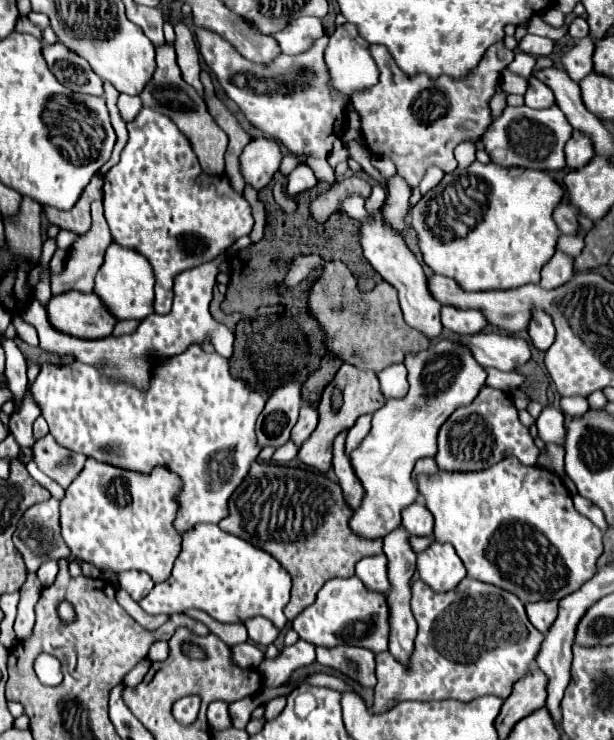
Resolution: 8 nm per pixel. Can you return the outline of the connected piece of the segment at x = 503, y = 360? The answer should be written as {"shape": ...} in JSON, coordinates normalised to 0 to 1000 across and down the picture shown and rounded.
{"shape":[[[782,450],[782,453],[752,455],[752,461],[765,474],[772,474],[775,488],[788,496],[805,496],[814,501],[837,501],[863,485],[860,464],[844,455]]]}

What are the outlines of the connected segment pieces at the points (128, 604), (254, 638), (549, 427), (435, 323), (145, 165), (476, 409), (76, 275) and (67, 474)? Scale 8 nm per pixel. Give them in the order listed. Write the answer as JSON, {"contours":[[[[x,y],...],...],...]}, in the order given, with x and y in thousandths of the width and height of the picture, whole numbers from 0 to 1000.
{"contours":[[[[192,796],[192,815],[238,850],[257,850],[274,836],[274,831],[241,831],[202,796]]],[[[410,834],[410,836],[397,839],[397,845],[410,869],[430,872],[430,874],[440,869],[440,845],[436,845],[433,836],[427,836],[427,834]]],[[[886,550],[879,558],[876,569],[876,588],[886,599],[902,599],[902,601],[919,601],[922,591],[922,577],[919,577],[919,561],[906,550]]],[[[609,250],[606,253],[606,264],[596,272],[596,282],[609,291],[612,299],[609,301],[590,301],[590,309],[586,309],[586,326],[590,326],[593,347],[622,372],[622,377],[632,377],[632,382],[638,382],[645,388],[661,436],[668,442],[681,445],[697,458],[710,458],[720,450],[720,436],[717,436],[717,415],[720,412],[704,401],[704,396],[697,391],[697,374],[694,374],[684,353],[678,350],[678,345],[664,336],[661,326],[648,315],[638,315],[638,309],[632,309],[622,301],[619,280],[622,280],[625,269],[629,269],[625,253],[622,250]]],[[[235,145],[228,155],[208,166],[212,188],[199,204],[199,215],[169,239],[169,282],[179,315],[189,328],[215,334],[241,347],[254,372],[254,407],[251,420],[270,426],[280,415],[283,372],[303,364],[316,364],[329,355],[349,353],[365,342],[388,320],[407,318],[414,296],[404,272],[384,261],[375,242],[362,236],[336,236],[322,231],[322,215],[300,180],[290,177],[283,164],[257,150]]],[[[792,520],[765,547],[746,550],[726,566],[723,577],[717,577],[713,612],[707,620],[717,636],[785,636],[831,615],[840,615],[850,628],[873,628],[879,609],[860,577],[847,572],[834,536]]],[[[153,296],[153,307],[117,331],[104,366],[98,372],[85,372],[85,396],[94,399],[98,393],[114,391],[150,393],[153,374],[169,353],[169,339],[179,331],[179,326],[182,320],[176,315],[173,301],[166,301],[166,296],[160,296],[156,301]]],[[[81,585],[55,599],[55,615],[65,636],[104,661],[124,647],[140,626],[140,615],[117,612],[114,607],[94,601]]]]}

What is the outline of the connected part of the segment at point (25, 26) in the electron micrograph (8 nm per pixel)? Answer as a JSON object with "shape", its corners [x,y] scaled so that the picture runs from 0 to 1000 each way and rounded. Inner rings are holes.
{"shape":[[[33,23],[33,26],[29,26],[26,42],[33,42],[33,45],[49,45],[49,47],[55,47],[55,50],[62,50],[62,53],[68,55],[68,39],[59,36],[59,34],[52,34],[42,23]]]}

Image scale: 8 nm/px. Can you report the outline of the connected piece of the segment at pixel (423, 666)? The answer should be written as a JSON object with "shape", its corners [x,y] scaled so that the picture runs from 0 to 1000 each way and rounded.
{"shape":[[[756,780],[749,791],[736,799],[710,801],[691,785],[671,788],[671,828],[681,842],[678,874],[664,899],[645,896],[638,885],[616,882],[612,885],[612,928],[609,928],[609,953],[606,964],[635,961],[645,950],[674,945],[674,947],[713,947],[713,945],[746,945],[746,947],[772,947],[788,939],[808,939],[814,945],[827,945],[834,936],[834,926],[840,918],[853,915],[886,866],[886,858],[866,847],[857,834],[853,815],[831,799],[821,799],[808,791],[795,791],[775,785],[769,780]]]}

